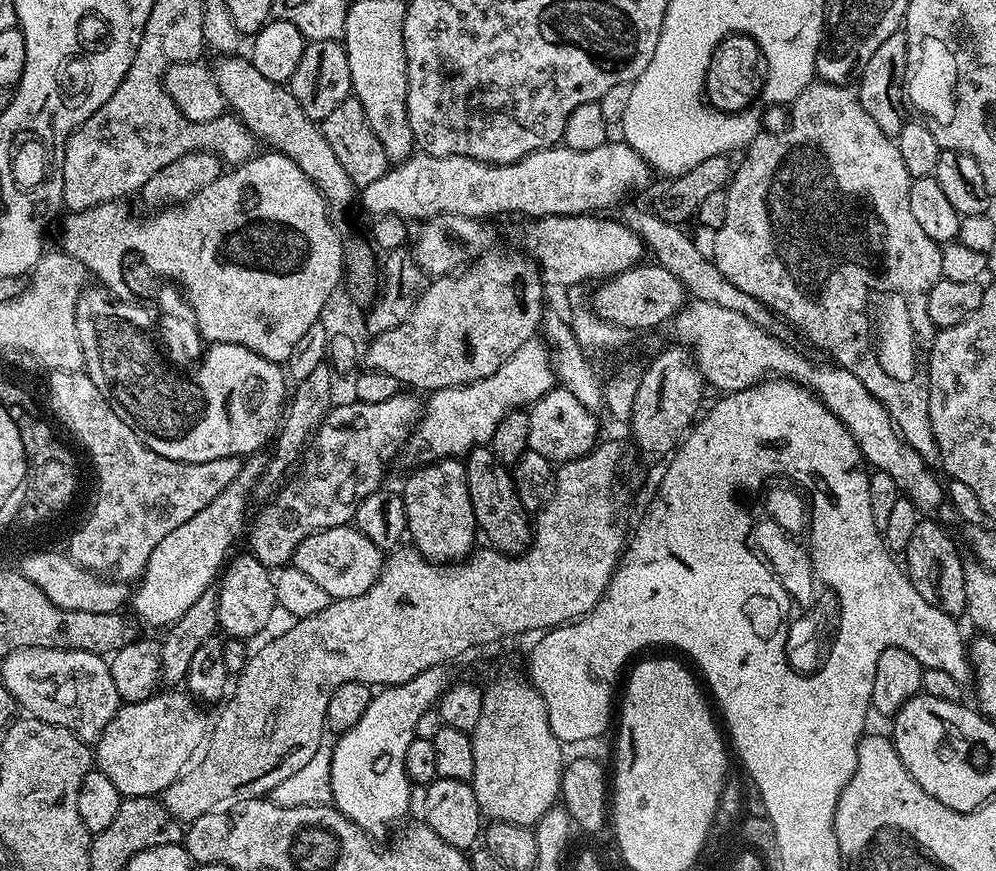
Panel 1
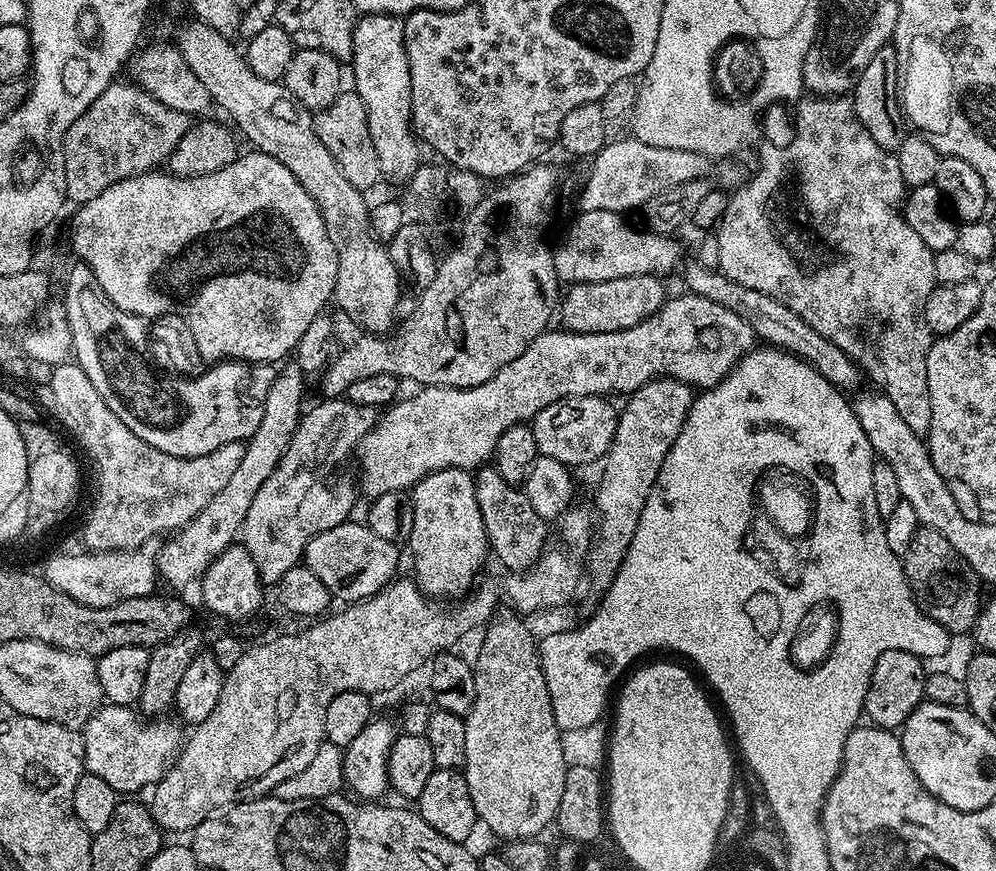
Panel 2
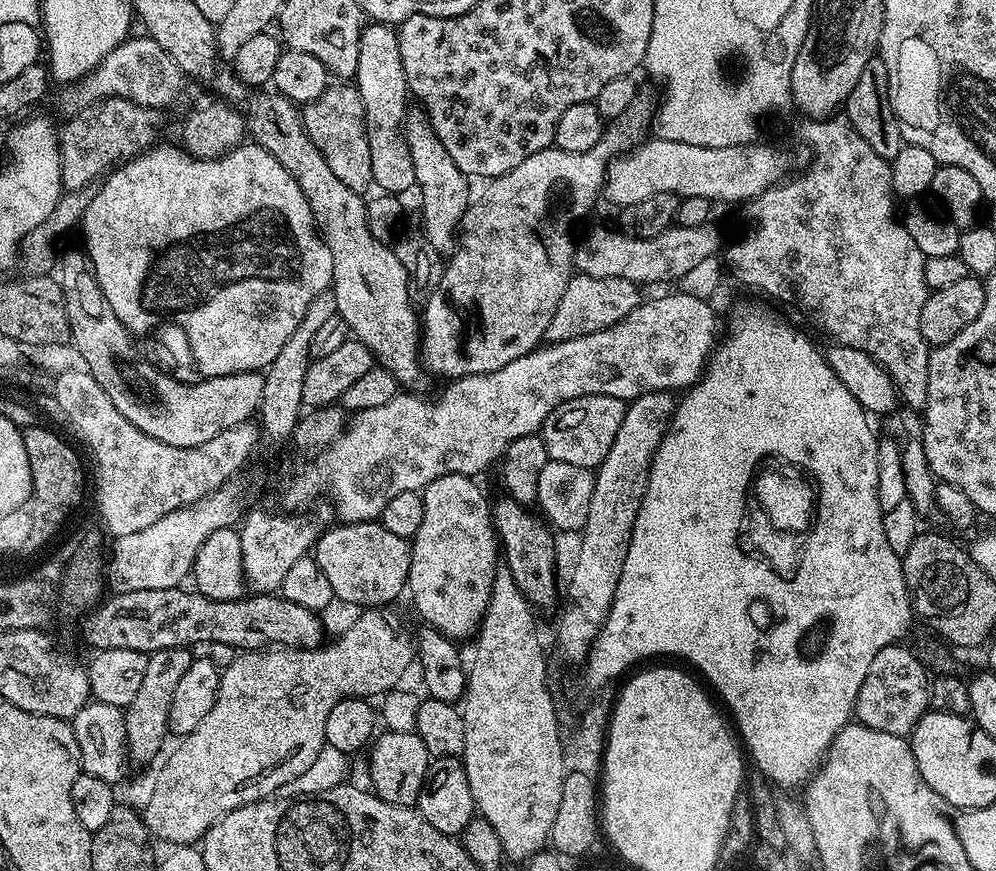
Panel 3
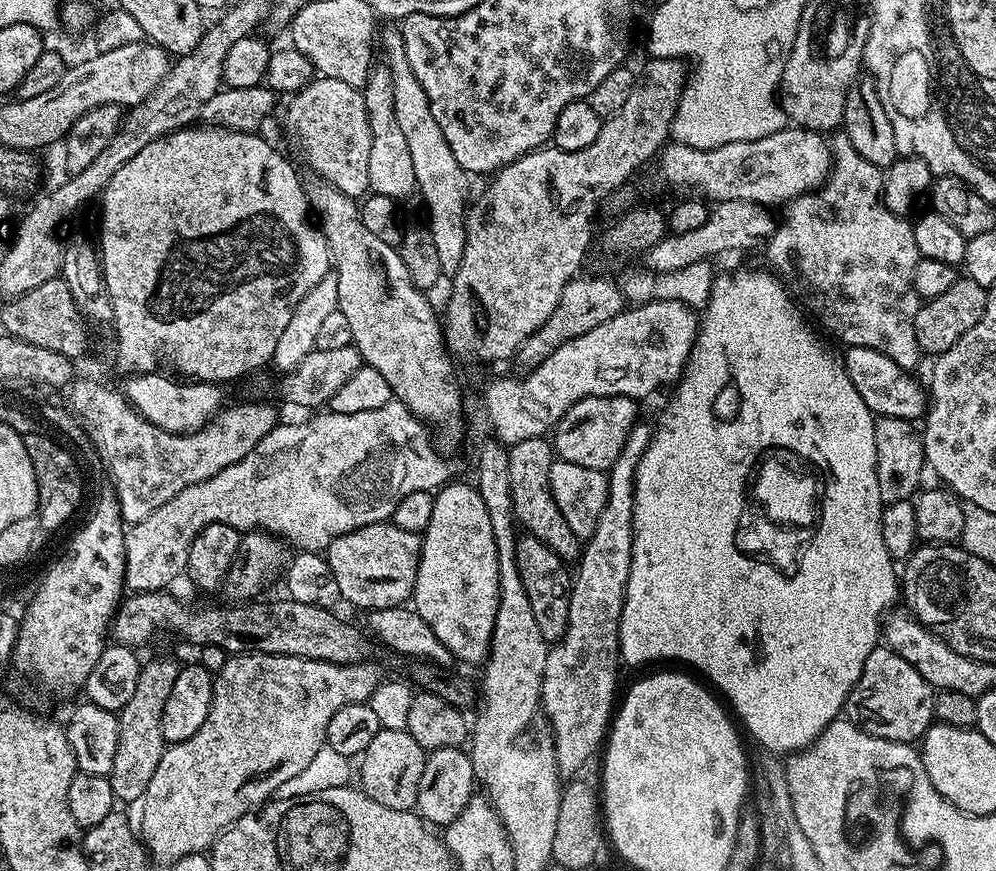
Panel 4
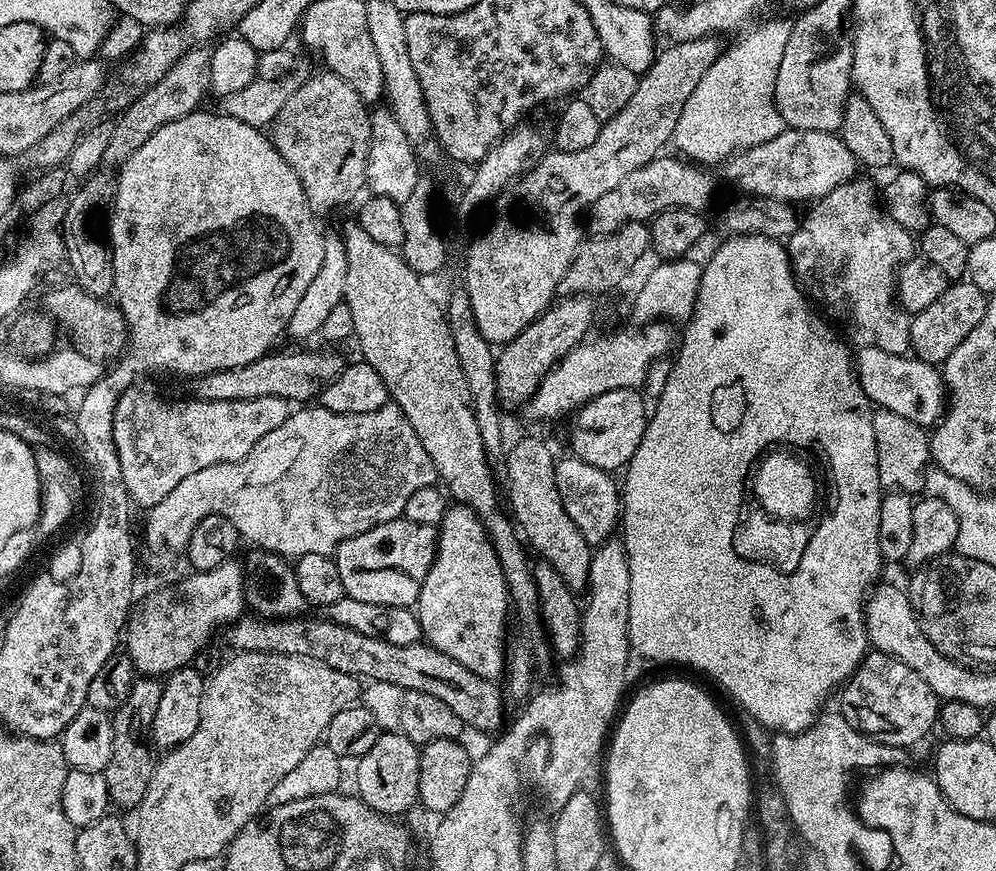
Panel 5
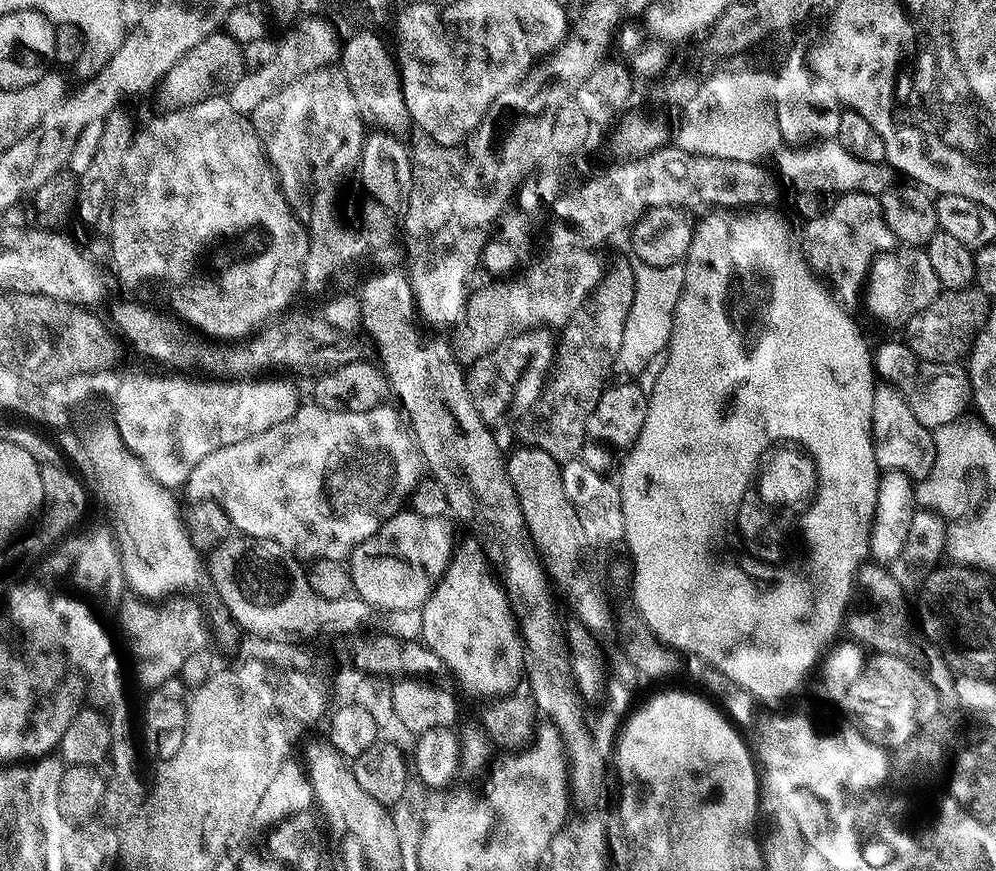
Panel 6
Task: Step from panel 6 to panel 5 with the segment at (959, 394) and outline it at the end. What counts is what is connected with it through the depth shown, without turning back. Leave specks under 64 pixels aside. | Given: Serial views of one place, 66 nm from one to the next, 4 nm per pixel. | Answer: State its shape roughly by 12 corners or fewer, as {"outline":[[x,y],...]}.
{"outline":[[862,347],[854,367],[875,407],[923,428],[944,415],[935,365]]}

